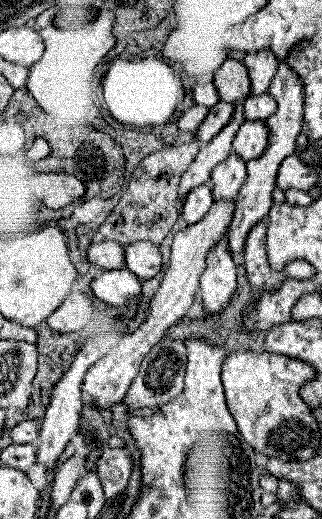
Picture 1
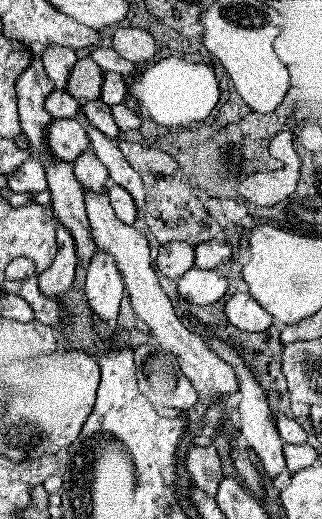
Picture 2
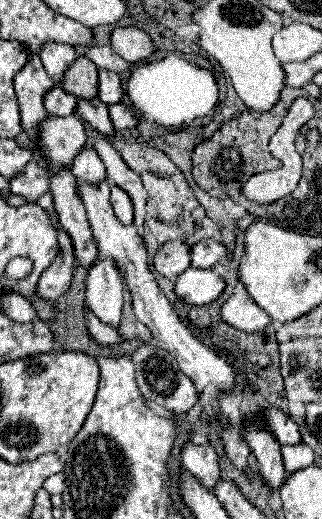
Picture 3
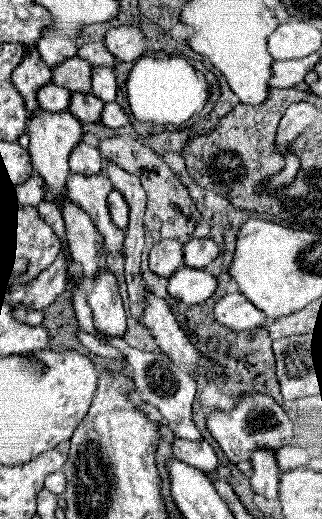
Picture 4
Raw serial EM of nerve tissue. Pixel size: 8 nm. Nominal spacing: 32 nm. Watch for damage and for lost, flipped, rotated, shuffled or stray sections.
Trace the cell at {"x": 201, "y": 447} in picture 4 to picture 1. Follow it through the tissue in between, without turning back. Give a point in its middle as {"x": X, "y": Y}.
{"x": 114, "y": 466}

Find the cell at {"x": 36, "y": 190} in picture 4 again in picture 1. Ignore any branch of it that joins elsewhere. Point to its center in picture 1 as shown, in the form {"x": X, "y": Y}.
{"x": 292, "y": 174}

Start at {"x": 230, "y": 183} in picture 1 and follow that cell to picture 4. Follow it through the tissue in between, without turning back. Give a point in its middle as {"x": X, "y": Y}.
{"x": 87, "y": 161}

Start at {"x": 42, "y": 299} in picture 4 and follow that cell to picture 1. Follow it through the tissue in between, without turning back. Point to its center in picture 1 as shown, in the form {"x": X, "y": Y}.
{"x": 259, "y": 276}

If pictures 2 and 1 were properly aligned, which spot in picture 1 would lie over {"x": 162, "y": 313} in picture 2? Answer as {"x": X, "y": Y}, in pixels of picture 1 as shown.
{"x": 159, "y": 313}

